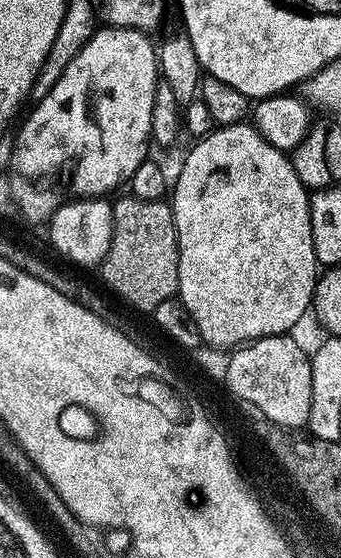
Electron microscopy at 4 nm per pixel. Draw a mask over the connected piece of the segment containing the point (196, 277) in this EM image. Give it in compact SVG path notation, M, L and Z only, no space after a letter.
M246 121L217 127L207 135L202 135L197 143L185 155L181 163L181 172L171 183L171 206L173 220L177 230L177 248L179 249L179 281L177 295L189 314L189 320L195 321L201 334L202 344L210 347L236 349L255 339L266 339L272 335L284 335L292 332L292 327L310 310L313 291L319 278L319 264L315 257L315 245L311 241L311 213L309 212L310 192L301 184L293 168L292 158L286 152L275 149L264 139L252 122Z

